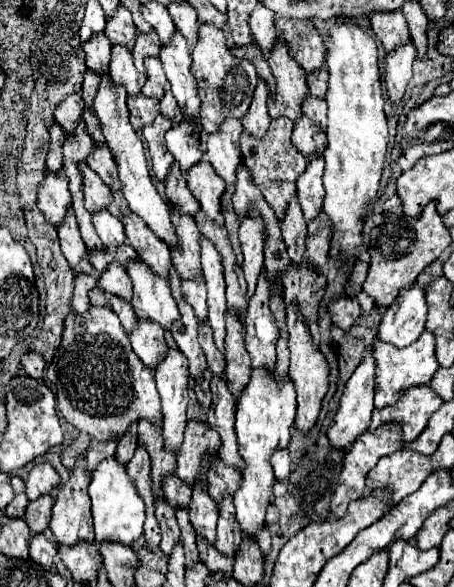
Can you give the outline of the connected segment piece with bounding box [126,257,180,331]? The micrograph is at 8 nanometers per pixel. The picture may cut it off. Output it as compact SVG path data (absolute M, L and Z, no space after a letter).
M138 257L132 265L126 265L126 273L132 279L132 307L142 319L150 319L160 323L166 331L170 331L172 323L180 319L176 301L170 293L168 281L156 277L148 265Z

